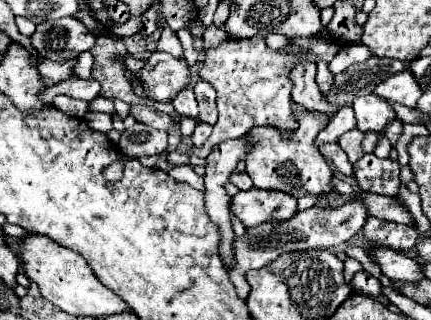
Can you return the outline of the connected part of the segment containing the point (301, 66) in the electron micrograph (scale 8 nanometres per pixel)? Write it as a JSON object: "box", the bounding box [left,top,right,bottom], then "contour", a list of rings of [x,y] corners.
{"box":[289,61,335,115],"contour":[[[299,61],[295,63],[295,67],[289,71],[289,79],[293,83],[293,101],[297,101],[303,109],[309,111],[323,111],[329,115],[335,115],[335,107],[331,107],[331,103],[325,103],[317,83],[315,83],[315,71],[317,65],[311,61]]]}

